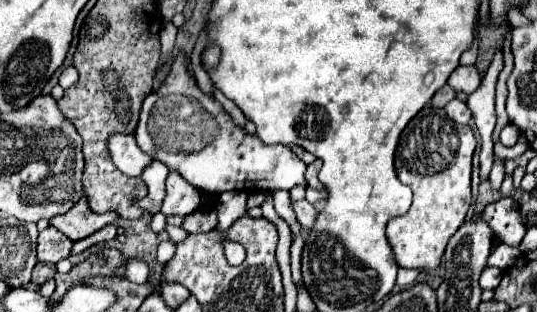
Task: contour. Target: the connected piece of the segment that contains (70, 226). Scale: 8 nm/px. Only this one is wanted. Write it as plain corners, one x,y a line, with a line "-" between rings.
82,195
80,201
70,211
66,211
64,215
52,217
50,225
54,225
58,231
62,231
72,241
80,241
80,239
96,233
104,225
112,223
114,219
116,219
116,213
104,213
104,215
94,213

